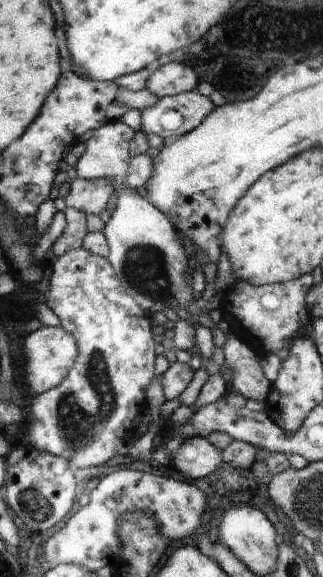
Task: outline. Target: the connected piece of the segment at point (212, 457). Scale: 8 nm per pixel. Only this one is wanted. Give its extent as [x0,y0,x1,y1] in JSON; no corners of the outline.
[170,436,222,479]

